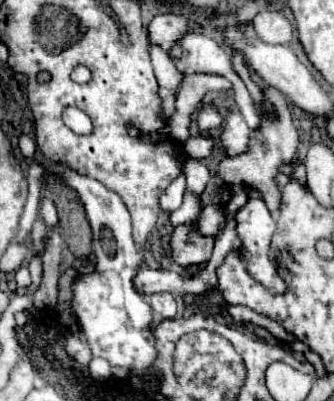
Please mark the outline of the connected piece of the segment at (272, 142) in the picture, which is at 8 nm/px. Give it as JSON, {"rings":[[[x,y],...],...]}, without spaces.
{"rings":[[[265,88],[265,94],[267,98],[271,100],[271,104],[275,106],[275,114],[267,116],[263,114],[263,122],[261,122],[261,128],[251,132],[251,144],[249,144],[249,150],[245,154],[239,154],[235,158],[223,158],[221,164],[219,164],[219,172],[217,176],[221,180],[225,180],[227,184],[251,184],[255,186],[263,200],[267,202],[267,208],[271,210],[273,216],[279,214],[279,206],[281,206],[281,190],[277,186],[277,180],[275,176],[279,174],[279,168],[283,164],[291,164],[295,160],[295,152],[297,152],[297,146],[299,146],[299,136],[297,136],[297,128],[293,126],[293,118],[291,118],[291,108],[289,104],[285,106],[285,96],[275,90],[275,88]]]}

